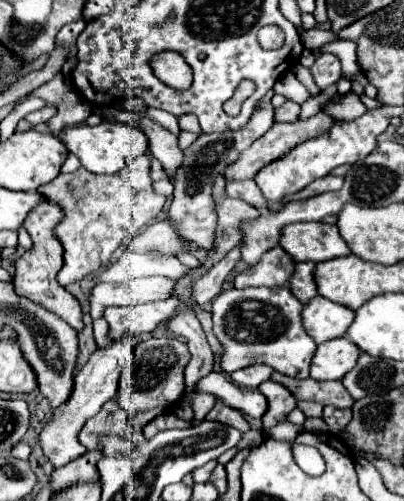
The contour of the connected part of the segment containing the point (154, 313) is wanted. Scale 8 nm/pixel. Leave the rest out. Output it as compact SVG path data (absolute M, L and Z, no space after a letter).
M169 298L133 308L109 308L103 314L105 320L109 322L109 340L115 342L127 334L147 334L157 324L169 320L179 306L181 306L179 300Z

